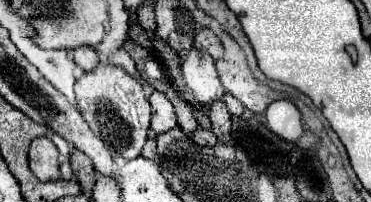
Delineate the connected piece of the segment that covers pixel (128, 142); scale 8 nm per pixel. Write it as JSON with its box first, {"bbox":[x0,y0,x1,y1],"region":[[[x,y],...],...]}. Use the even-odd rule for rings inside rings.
{"bbox":[76,63,150,159],"region":[[[100,63],[92,73],[84,73],[76,81],[76,101],[84,121],[104,141],[112,155],[136,159],[146,143],[150,127],[150,103],[144,97],[140,81],[130,77],[124,69]]]}

